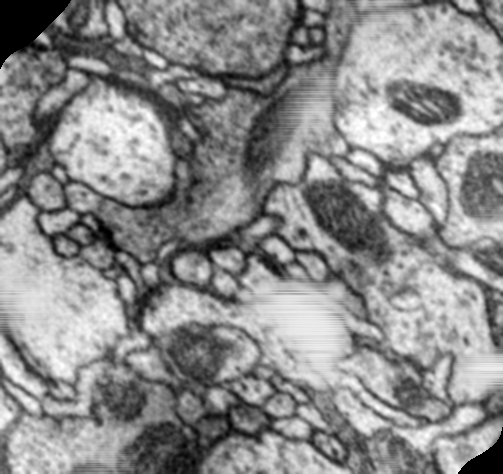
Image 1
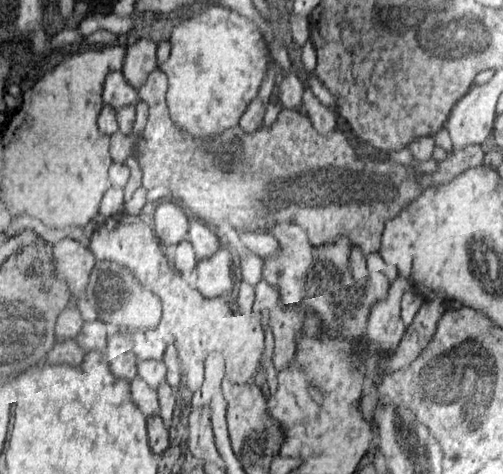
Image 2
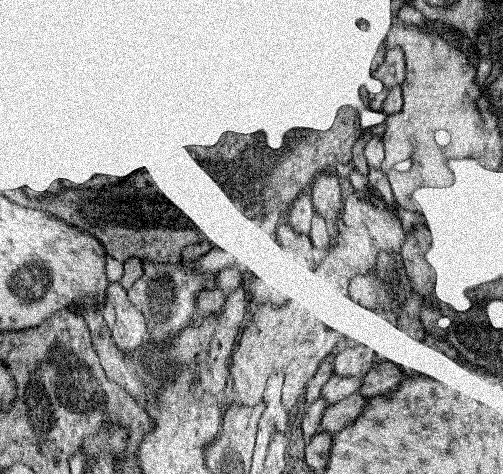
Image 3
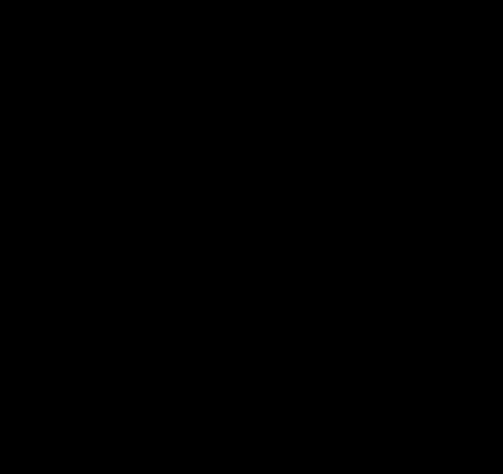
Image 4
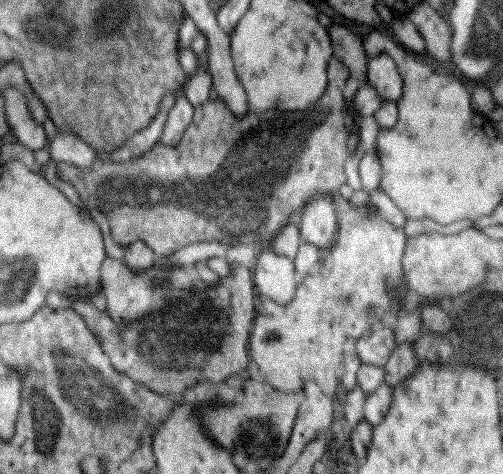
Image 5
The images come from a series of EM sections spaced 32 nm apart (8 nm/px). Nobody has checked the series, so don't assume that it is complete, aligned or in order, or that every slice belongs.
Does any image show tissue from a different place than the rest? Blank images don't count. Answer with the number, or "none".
none

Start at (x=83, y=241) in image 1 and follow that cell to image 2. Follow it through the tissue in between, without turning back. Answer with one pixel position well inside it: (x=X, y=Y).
(x=126, y=117)

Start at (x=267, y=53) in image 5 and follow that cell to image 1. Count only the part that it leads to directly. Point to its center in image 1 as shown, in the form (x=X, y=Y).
(x=110, y=134)

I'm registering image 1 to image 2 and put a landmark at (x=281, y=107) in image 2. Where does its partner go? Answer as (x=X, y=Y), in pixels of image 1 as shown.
(x=181, y=111)

